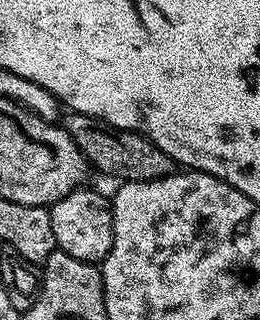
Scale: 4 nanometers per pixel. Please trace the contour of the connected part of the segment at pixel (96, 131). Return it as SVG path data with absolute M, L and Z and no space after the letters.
M68 112L62 118L61 124L73 139L73 143L77 143L92 170L97 169L105 175L119 177L118 180L121 181L139 182L167 177L174 170L175 164L171 157L139 133L114 131L105 127L101 121L94 121L92 117L73 112Z

